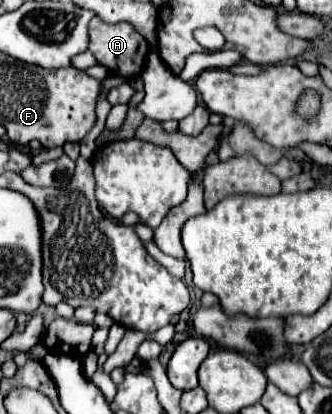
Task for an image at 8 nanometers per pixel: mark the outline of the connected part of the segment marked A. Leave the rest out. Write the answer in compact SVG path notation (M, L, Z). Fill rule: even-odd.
M94 17L90 21L90 51L114 75L132 79L144 65L148 43L130 23L108 25Z

